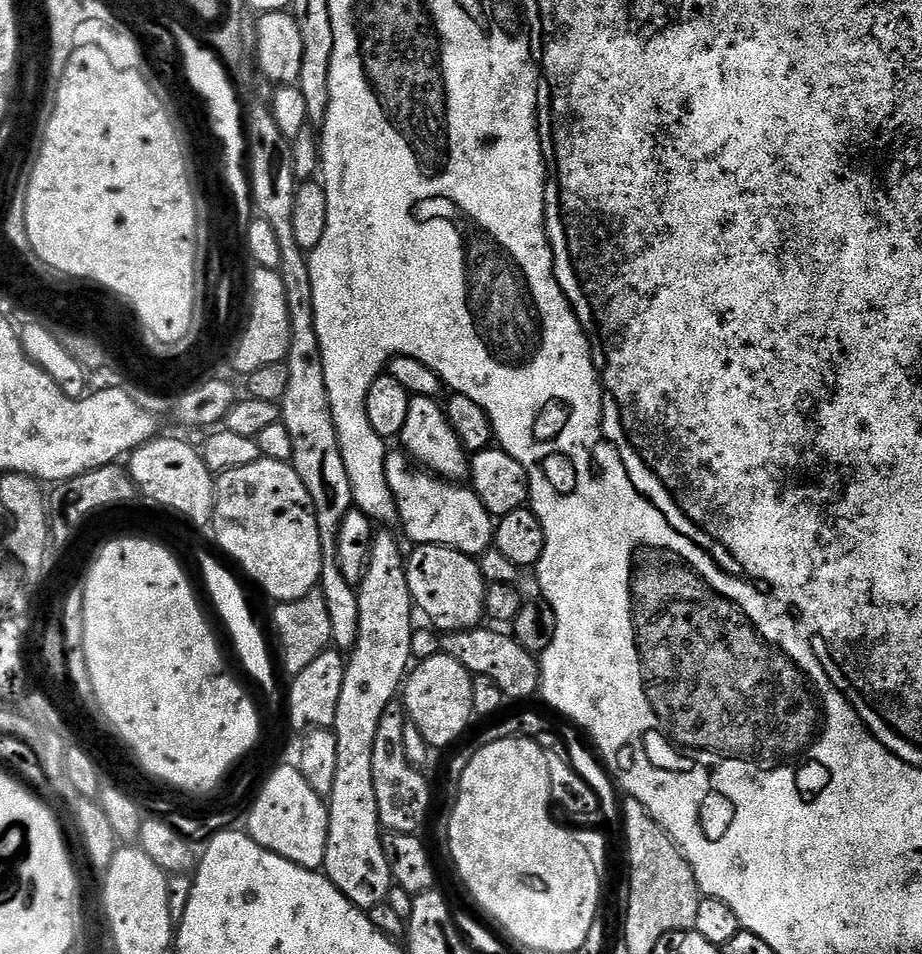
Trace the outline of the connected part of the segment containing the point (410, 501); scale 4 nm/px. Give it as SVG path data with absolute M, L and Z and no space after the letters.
M400 450L389 451L386 478L396 500L399 527L404 527L404 532L413 540L413 545L441 544L444 548L453 548L473 558L479 558L483 552L493 547L496 535L494 518L486 510L486 506L482 506L478 494L471 487L421 470Z

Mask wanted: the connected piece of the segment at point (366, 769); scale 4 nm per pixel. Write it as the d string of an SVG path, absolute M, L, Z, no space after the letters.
M380 530L372 537L372 549L364 566L356 597L358 598L358 642L346 660L346 674L342 678L342 695L338 698L336 715L336 741L338 742L338 771L334 774L334 790L326 797L328 806L328 841L326 858L322 869L325 876L354 906L365 910L385 903L388 891L393 888L390 866L386 866L384 836L378 818L378 798L374 798L374 738L378 735L378 722L386 714L386 706L397 699L410 671L412 660L412 612L414 605L405 553L400 553L400 544L391 536L391 531Z

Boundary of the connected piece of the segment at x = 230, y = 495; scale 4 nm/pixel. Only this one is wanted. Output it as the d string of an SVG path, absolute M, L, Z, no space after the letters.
M258 459L250 466L238 466L238 470L219 473L215 477L216 505L212 511L210 532L216 535L215 547L226 547L237 559L248 567L248 571L276 596L289 597L292 600L317 591L322 574L322 546L318 534L318 522L310 494L302 486L296 469L283 460Z

